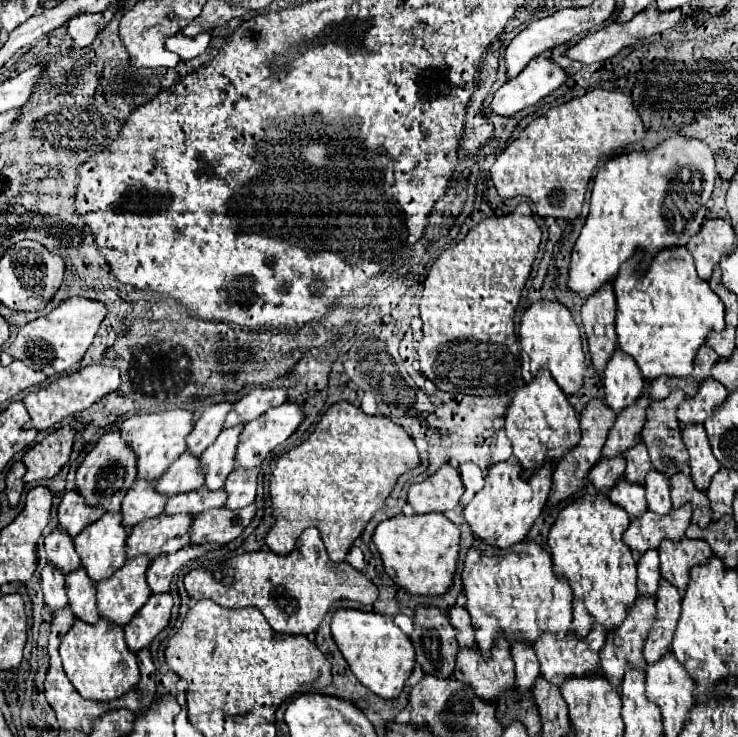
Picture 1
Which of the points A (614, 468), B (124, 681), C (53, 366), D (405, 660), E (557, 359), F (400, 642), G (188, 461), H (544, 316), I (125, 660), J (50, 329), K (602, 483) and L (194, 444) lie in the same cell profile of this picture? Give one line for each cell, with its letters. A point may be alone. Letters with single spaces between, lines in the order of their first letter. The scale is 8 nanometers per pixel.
A K
B I
C J
D F
E H
G
L

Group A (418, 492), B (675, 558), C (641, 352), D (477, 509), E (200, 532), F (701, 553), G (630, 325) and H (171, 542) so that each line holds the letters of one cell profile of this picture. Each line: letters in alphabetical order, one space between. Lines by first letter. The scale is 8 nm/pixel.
A
B F
C G
D
E
H

